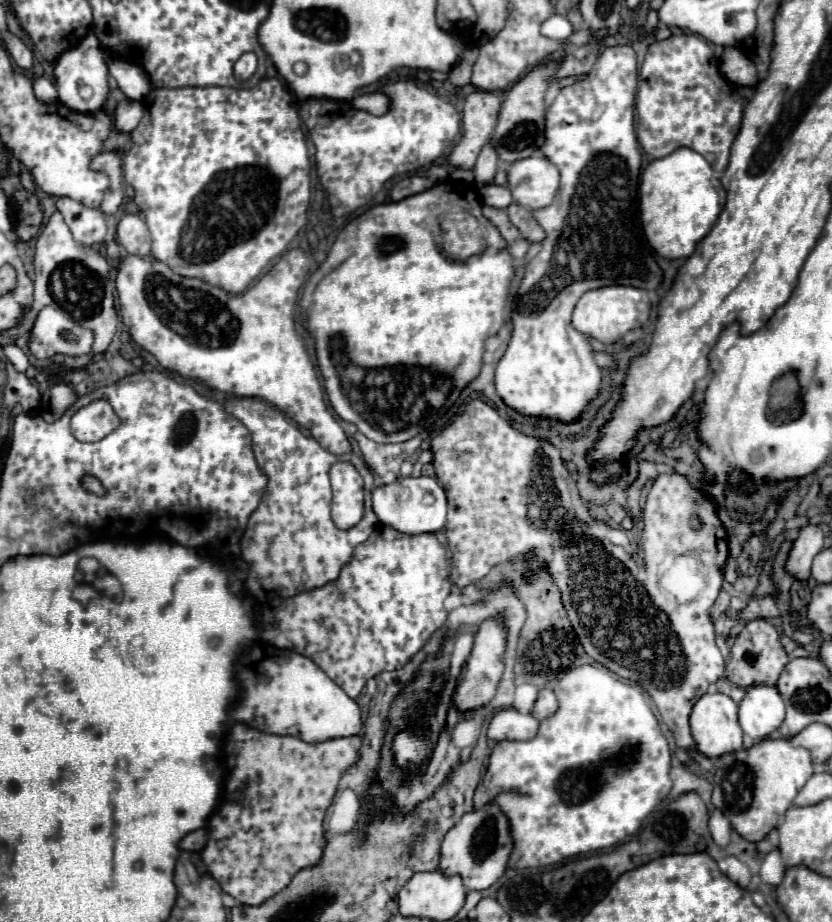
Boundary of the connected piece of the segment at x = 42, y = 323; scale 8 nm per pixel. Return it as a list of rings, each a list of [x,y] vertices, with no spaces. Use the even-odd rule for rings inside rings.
[[[44,308],[38,314],[30,340],[30,350],[36,358],[50,358],[54,354],[80,356],[90,352],[90,346],[92,346],[92,332],[76,326],[60,310]],[[62,332],[74,332],[76,340],[66,340]]]

